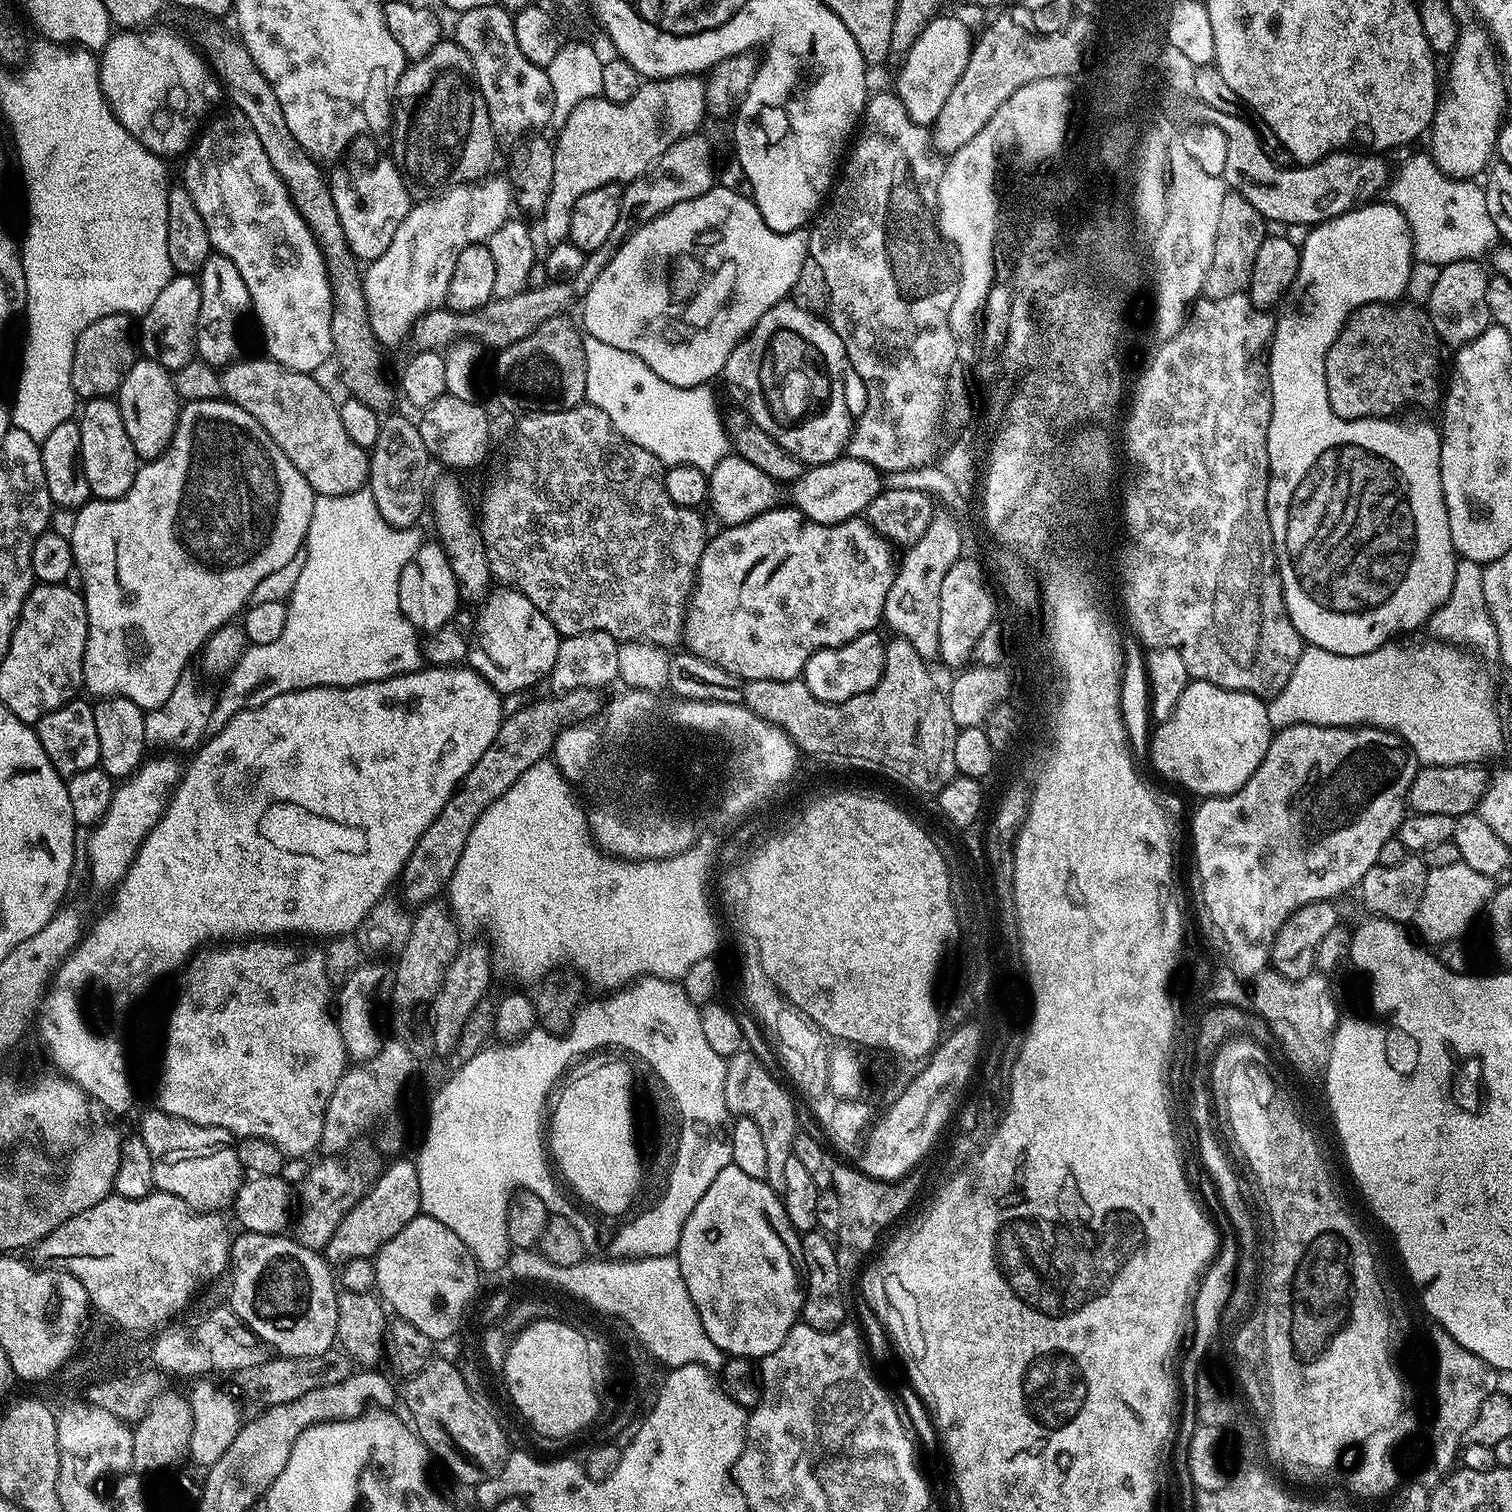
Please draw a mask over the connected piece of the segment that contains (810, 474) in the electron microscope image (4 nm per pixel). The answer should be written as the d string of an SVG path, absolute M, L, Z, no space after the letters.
M850 455L839 456L834 462L813 464L803 476L796 479L795 507L807 520L816 524L840 524L843 520L855 520L867 513L872 499L882 491L882 473L870 462L862 462Z

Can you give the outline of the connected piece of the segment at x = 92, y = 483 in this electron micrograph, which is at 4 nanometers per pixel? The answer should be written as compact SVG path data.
M106 396L89 400L79 409L78 423L82 434L80 464L84 468L92 496L98 500L117 500L119 496L125 496L132 489L138 457L134 446L130 446L126 426L122 426L119 403Z

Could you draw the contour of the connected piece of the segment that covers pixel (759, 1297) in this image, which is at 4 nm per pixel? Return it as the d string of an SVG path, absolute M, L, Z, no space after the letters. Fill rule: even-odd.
M732 1163L722 1170L718 1170L718 1178L714 1178L714 1182L710 1182L706 1194L702 1194L702 1199L698 1201L698 1206L694 1206L694 1210L690 1210L690 1218L686 1218L686 1226L682 1226L682 1238L678 1242L674 1255L682 1270L682 1282L686 1282L690 1302L694 1302L694 1306L698 1310L698 1318L702 1318L702 1326L706 1326L706 1334L710 1334L710 1342L714 1342L714 1346L721 1348L729 1357L763 1358L770 1355L774 1350L778 1350L778 1346L782 1346L786 1334L790 1334L790 1330L801 1319L806 1287L806 1280L802 1275L804 1251L800 1245L801 1239L801 1233L796 1231L796 1227L792 1225L786 1214L783 1199L768 1185L767 1180L750 1178L750 1174L738 1170L738 1166L734 1166Z

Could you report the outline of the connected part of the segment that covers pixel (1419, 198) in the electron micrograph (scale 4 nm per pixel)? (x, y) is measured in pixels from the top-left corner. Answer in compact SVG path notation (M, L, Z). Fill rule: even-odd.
M1427 151L1420 152L1417 156L1412 156L1400 169L1395 169L1394 179L1390 184L1390 202L1398 210L1402 210L1402 214L1406 218L1410 230L1412 231L1412 250L1417 261L1420 260L1424 264L1436 264L1435 266L1443 266L1445 264L1453 264L1459 260L1480 260L1484 258L1484 255L1491 253L1493 249L1497 247L1498 244L1498 233L1496 227L1494 226L1494 218L1490 218L1490 210L1486 210L1486 202L1484 201L1484 190L1475 179L1456 179L1454 177L1447 176L1446 173L1441 170L1436 162L1433 160L1432 156L1429 155Z

